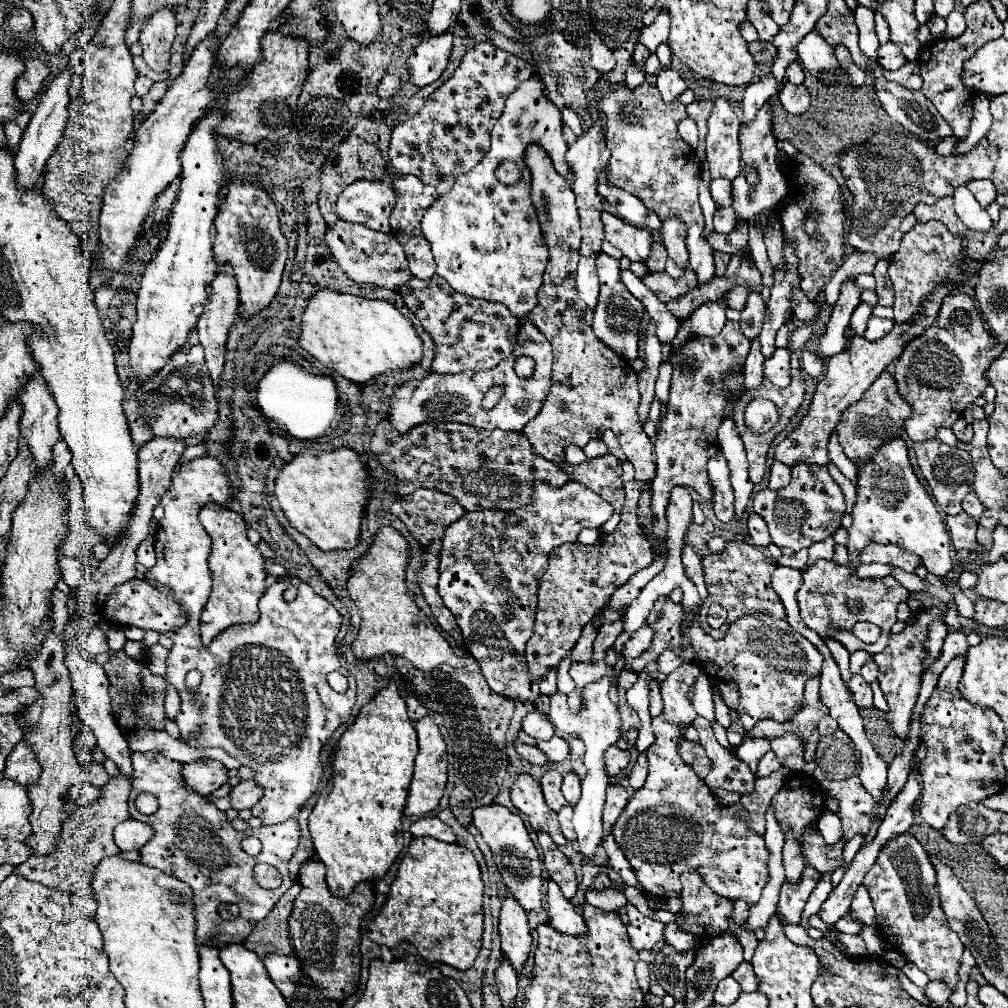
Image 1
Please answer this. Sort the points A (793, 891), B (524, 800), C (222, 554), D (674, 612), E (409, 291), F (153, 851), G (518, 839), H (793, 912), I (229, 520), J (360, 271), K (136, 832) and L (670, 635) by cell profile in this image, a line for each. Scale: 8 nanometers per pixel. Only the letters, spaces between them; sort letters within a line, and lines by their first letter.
A H
B
C I
D L
E
F
G
J
K

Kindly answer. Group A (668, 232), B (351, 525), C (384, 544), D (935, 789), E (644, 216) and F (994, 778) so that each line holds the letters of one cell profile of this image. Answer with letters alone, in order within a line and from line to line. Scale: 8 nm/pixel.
A
B
C
D F
E

